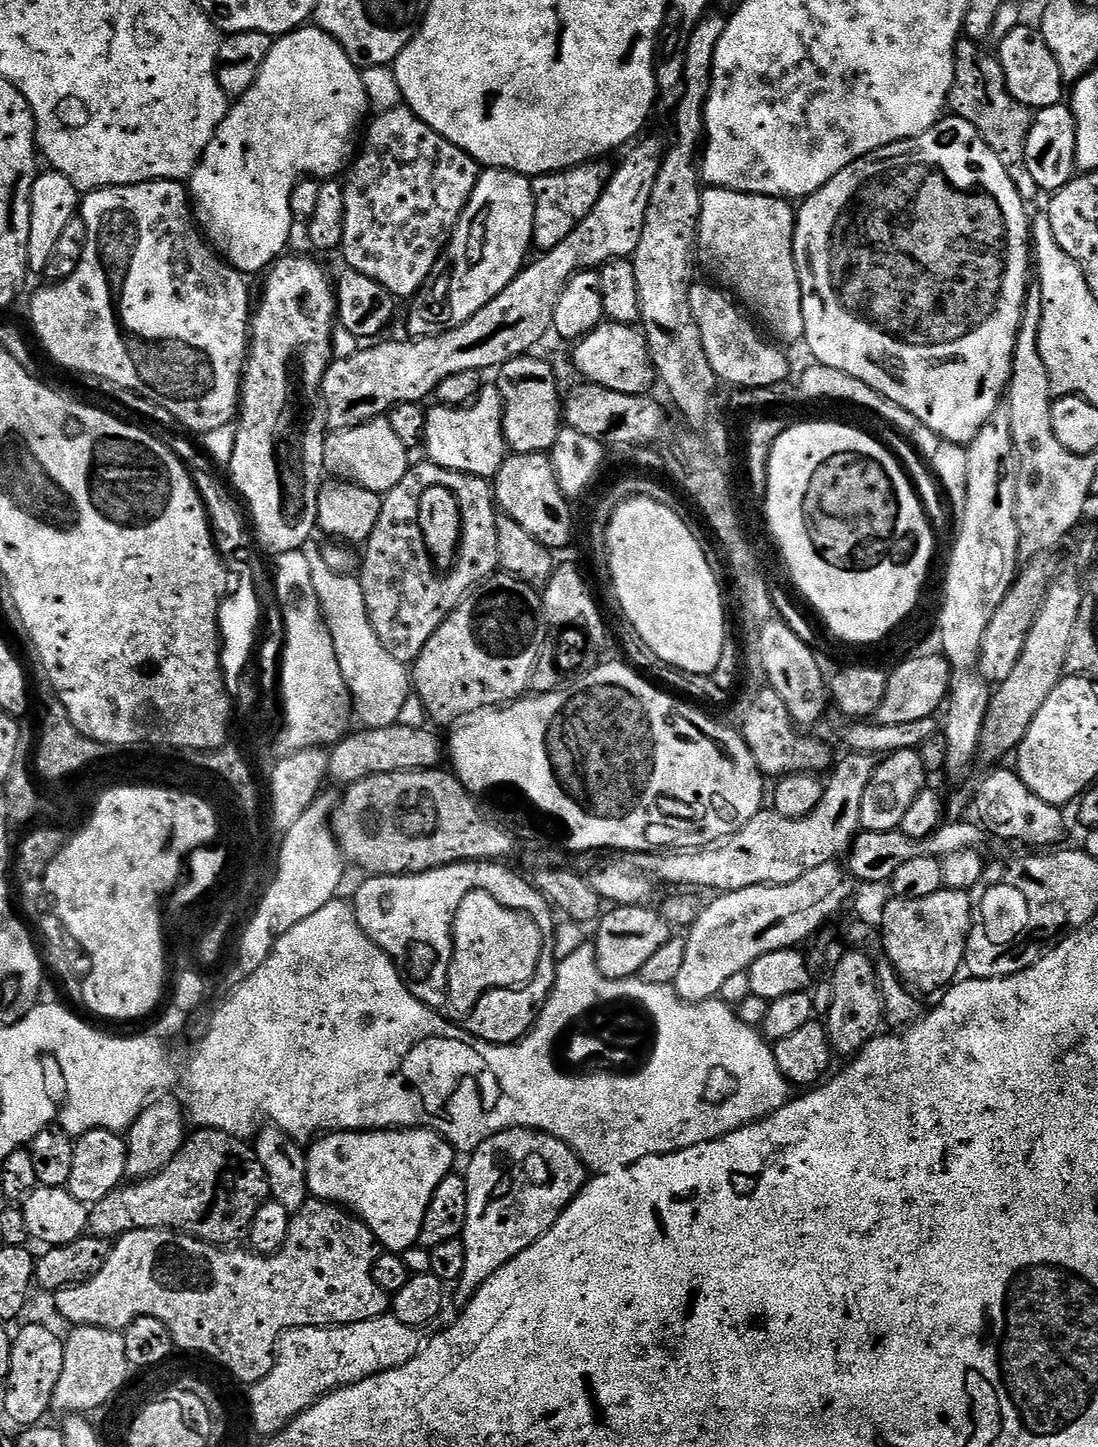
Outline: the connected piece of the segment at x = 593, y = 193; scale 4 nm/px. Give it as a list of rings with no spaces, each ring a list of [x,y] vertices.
[[[597,158],[580,164],[577,168],[567,168],[564,172],[548,172],[532,180],[534,212],[532,244],[540,250],[558,246],[582,223],[586,214],[594,210],[598,198],[612,179],[613,165],[604,158]]]

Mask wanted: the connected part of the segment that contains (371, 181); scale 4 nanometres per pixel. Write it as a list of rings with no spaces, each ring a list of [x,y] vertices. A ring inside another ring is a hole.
[[[406,106],[381,112],[375,119],[372,125],[367,125],[364,145],[361,148],[359,145],[358,155],[346,172],[346,218],[339,251],[344,252],[343,263],[347,267],[374,278],[374,282],[386,286],[392,296],[412,298],[431,278],[440,255],[445,255],[452,232],[479,181],[482,168],[475,158],[426,126],[426,122],[419,120]]]

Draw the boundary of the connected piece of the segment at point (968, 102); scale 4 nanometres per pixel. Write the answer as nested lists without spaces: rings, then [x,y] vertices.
[[[961,38],[956,42],[954,58],[954,82],[950,86],[950,94],[946,105],[947,111],[953,116],[962,118],[978,130],[978,134],[1000,155],[1021,198],[1032,202],[1035,196],[1041,195],[1038,182],[1034,182],[1030,170],[1024,165],[1024,147],[1026,134],[1032,125],[1033,113],[1022,102],[1018,102],[1010,94],[1006,86],[1006,78],[1002,74],[1002,66],[995,55],[983,52],[977,41]]]

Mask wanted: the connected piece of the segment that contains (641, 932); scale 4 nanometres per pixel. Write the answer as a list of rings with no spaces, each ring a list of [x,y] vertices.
[[[612,906],[599,917],[595,925],[596,940],[594,939],[596,965],[606,978],[626,980],[639,977],[642,965],[674,935],[673,925],[669,924],[657,909],[655,912],[648,907],[652,906]]]

